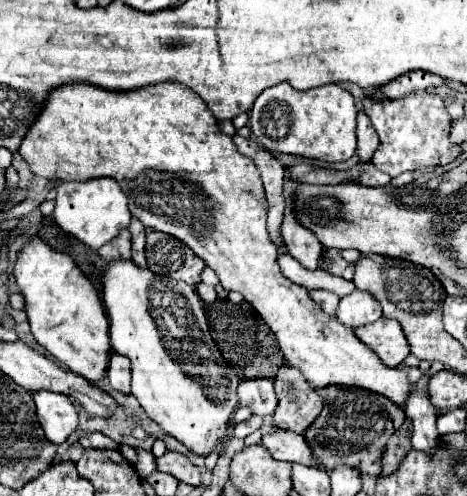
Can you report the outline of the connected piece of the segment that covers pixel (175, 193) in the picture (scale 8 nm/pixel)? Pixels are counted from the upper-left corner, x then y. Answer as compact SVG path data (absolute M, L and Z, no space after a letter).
M72 82L70 86L58 86L58 90L54 90L54 94L50 94L50 98L46 98L46 102L42 104L42 114L38 118L38 122L34 122L34 126L26 132L26 138L22 138L22 146L18 148L20 156L26 160L26 164L30 166L30 170L36 176L48 178L48 180L76 180L76 182L86 182L92 178L114 178L122 192L128 196L130 200L130 212L134 218L138 218L146 228L154 228L160 230L164 234L170 234L178 240L182 240L190 250L194 250L196 256L200 256L220 278L220 284L224 286L224 290L236 290L240 292L246 302L250 302L256 312L262 316L262 320L272 328L272 332L278 338L280 350L284 352L286 362L290 362L292 366L298 366L302 370L302 374L308 378L310 386L314 388L324 388L324 386L354 386L354 388L362 388L362 390L370 390L376 394L382 394L386 398L390 398L390 402L394 402L396 406L400 406L402 410L406 410L406 398L412 394L412 384L406 376L404 370L400 368L390 368L386 366L370 348L366 348L354 334L352 328L342 326L338 322L338 318L326 314L324 310L320 310L318 304L312 302L312 298L308 296L308 290L290 282L286 276L282 276L280 268L278 268L278 248L270 242L268 238L268 230L266 230L266 212L268 212L268 202L266 202L266 194L262 188L262 180L258 174L256 164L246 158L244 154L238 152L238 148L234 146L232 138L226 134L218 132L218 120L214 118L214 114L210 114L208 106L202 102L202 98L198 98L198 94L194 94L188 86L178 86L178 84L162 84L162 86L144 86L142 90L134 90L134 94L114 94L114 90L102 90L98 86L90 86L86 82Z

